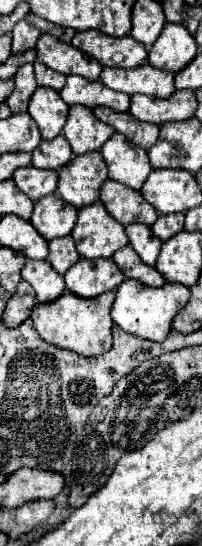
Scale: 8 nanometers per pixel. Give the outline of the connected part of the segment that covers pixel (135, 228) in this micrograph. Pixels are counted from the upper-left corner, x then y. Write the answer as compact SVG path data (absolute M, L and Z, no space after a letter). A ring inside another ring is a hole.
M132 223L132 225L126 227L126 235L128 235L128 239L130 239L132 249L140 255L140 259L142 259L146 265L154 267L156 257L158 257L160 247L162 247L162 241L152 235L150 227L146 227L146 225L142 225L142 223Z

